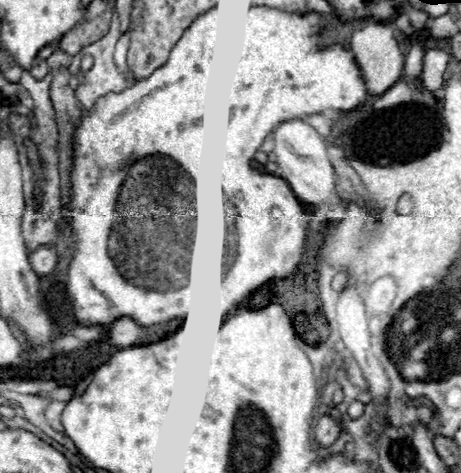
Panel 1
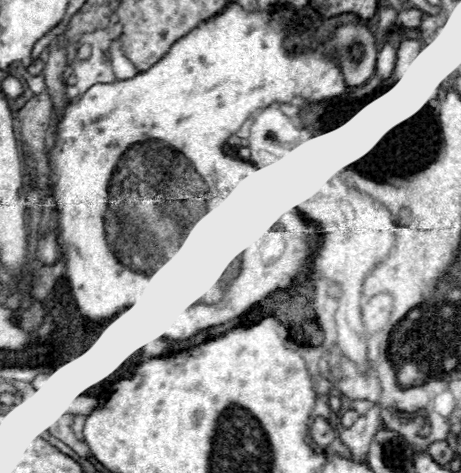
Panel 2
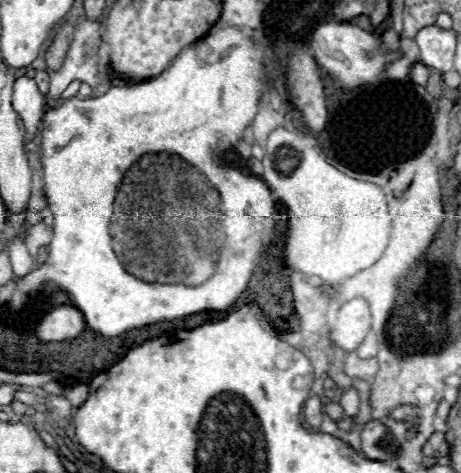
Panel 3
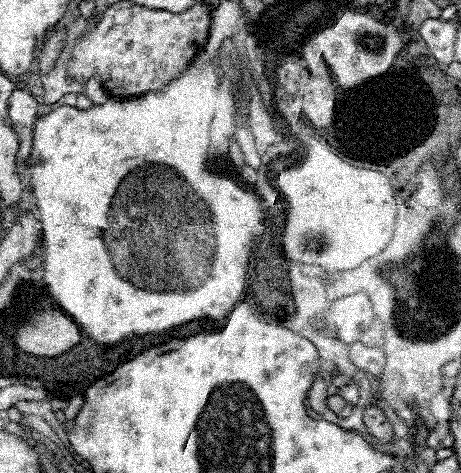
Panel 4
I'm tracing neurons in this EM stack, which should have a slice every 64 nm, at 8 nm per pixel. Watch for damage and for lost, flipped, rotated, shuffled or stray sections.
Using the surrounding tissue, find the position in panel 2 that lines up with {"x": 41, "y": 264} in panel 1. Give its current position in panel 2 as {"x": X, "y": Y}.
{"x": 48, "y": 256}

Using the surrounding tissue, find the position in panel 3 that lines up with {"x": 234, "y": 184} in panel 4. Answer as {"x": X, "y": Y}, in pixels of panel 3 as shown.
{"x": 239, "y": 174}

